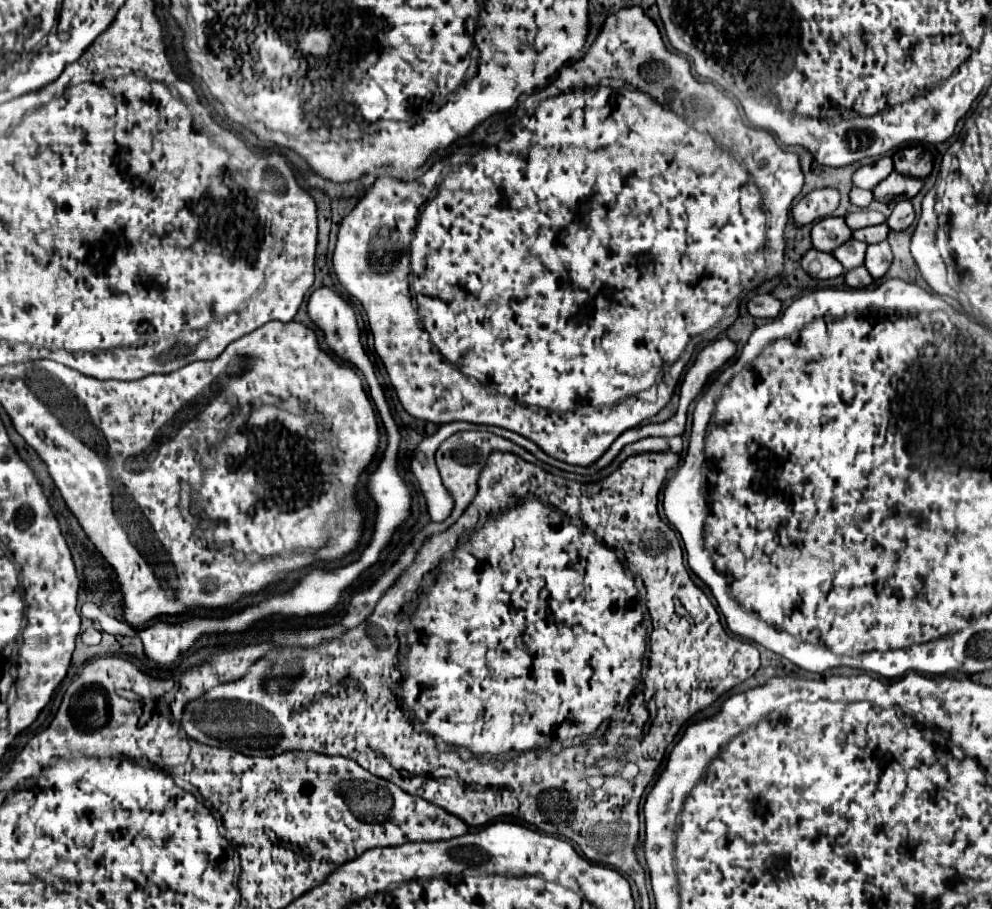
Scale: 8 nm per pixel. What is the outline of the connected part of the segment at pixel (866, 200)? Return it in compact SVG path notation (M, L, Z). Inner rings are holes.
M853 189L851 191L851 203L857 207L869 207L869 203L873 201L873 191L865 191L865 189Z

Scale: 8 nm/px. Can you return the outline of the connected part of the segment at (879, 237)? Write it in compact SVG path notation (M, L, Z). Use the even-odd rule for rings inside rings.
M881 223L881 225L873 225L873 227L863 227L859 231L853 233L853 239L857 241L863 241L863 243L879 243L879 241L885 241L889 235L889 227L887 223Z

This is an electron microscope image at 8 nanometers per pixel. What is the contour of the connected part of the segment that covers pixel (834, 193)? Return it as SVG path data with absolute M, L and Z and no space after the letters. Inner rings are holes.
M833 187L825 189L815 189L809 195L805 195L795 207L793 207L793 217L797 225L807 225L815 219L831 215L839 207L839 191Z

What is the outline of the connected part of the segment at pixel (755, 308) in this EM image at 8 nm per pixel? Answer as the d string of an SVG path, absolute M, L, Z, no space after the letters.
M755 295L749 299L747 309L753 317L761 317L761 319L775 319L781 313L781 301L775 299L773 295Z

